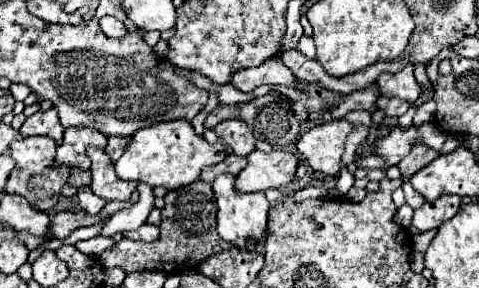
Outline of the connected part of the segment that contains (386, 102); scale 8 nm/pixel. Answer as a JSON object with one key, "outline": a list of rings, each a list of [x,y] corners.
{"outline":[[[380,97],[378,99],[378,109],[382,109],[386,113],[386,117],[400,117],[404,115],[414,103],[408,103],[404,99],[388,99],[388,97]]]}

